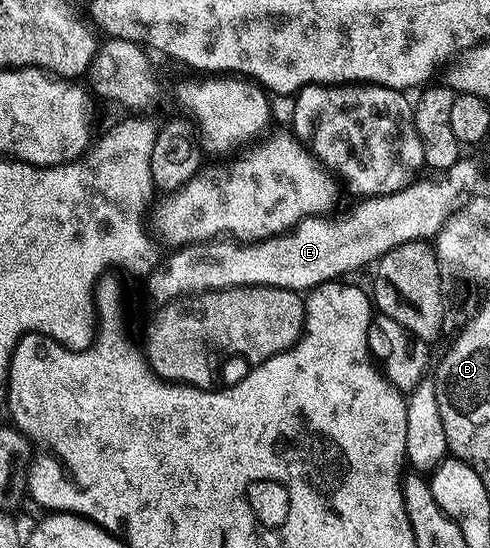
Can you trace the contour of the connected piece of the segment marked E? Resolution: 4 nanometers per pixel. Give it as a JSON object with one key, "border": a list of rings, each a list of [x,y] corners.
{"border":[[[459,158],[452,167],[435,176],[438,176],[435,180],[419,178],[404,190],[387,196],[359,199],[358,205],[347,216],[340,216],[336,220],[330,220],[334,218],[326,216],[303,216],[300,223],[294,225],[290,231],[269,236],[266,240],[231,242],[226,238],[215,238],[203,240],[201,244],[187,244],[179,247],[171,251],[174,253],[167,260],[165,257],[161,266],[149,273],[147,280],[150,281],[147,282],[146,288],[150,291],[151,298],[158,300],[159,305],[163,305],[180,296],[193,296],[195,292],[214,292],[217,288],[239,288],[249,284],[263,284],[277,288],[290,288],[296,293],[301,293],[302,288],[313,290],[319,284],[341,281],[349,277],[346,276],[349,272],[354,272],[365,264],[373,265],[384,254],[388,254],[388,250],[404,242],[429,241],[437,237],[444,222],[456,211],[463,197],[471,191],[469,188],[474,184],[474,164],[466,158]]]}

